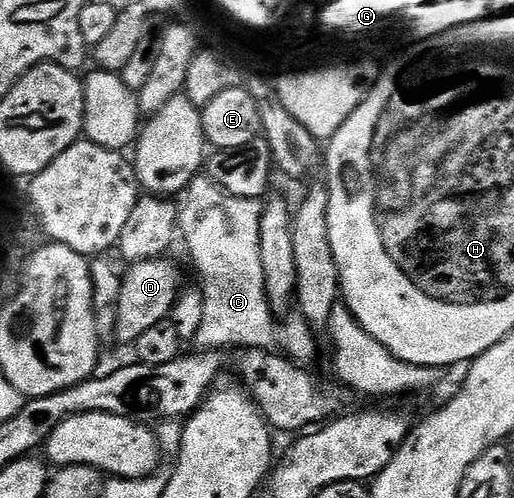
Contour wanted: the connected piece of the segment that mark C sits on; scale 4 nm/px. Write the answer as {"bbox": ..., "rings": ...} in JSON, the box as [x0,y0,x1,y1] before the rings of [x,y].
{"bbox":[178,176,315,364],"rings":[[[199,176],[192,179],[189,184],[186,185],[186,189],[182,191],[180,195],[180,205],[178,206],[178,229],[180,231],[180,238],[186,241],[186,246],[190,249],[190,258],[194,261],[194,266],[198,269],[198,274],[202,277],[200,289],[202,291],[202,299],[204,300],[204,320],[200,324],[200,332],[196,332],[193,345],[197,347],[199,351],[204,350],[217,350],[219,352],[225,351],[225,346],[238,346],[237,348],[245,348],[247,350],[274,350],[277,348],[285,357],[299,363],[310,364],[314,358],[314,334],[315,331],[308,325],[308,323],[302,321],[301,317],[290,316],[285,319],[286,322],[283,326],[277,326],[275,315],[270,313],[270,305],[266,299],[266,293],[264,292],[264,271],[260,265],[260,216],[262,215],[263,203],[257,198],[237,198],[231,194],[224,193],[223,190],[210,178],[205,176]]]}

